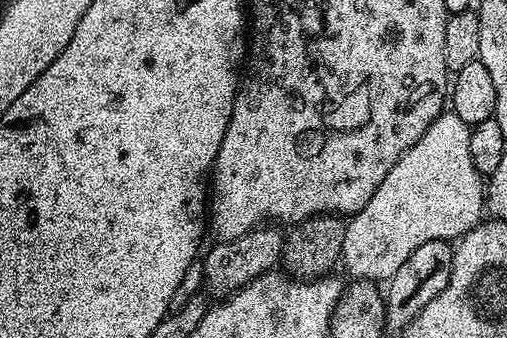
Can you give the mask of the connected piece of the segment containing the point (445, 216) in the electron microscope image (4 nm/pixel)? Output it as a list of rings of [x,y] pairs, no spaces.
[[[444,111],[427,128],[425,135],[421,135],[421,139],[417,139],[417,143],[413,143],[413,147],[409,147],[401,159],[397,159],[389,175],[385,175],[381,187],[373,191],[373,199],[369,199],[362,211],[346,222],[341,265],[352,273],[352,278],[386,283],[393,275],[397,275],[401,263],[405,263],[405,259],[409,259],[409,255],[413,255],[421,243],[454,242],[484,220],[485,181],[473,167],[473,159],[469,156],[470,134],[470,125],[457,119],[455,113]]]

